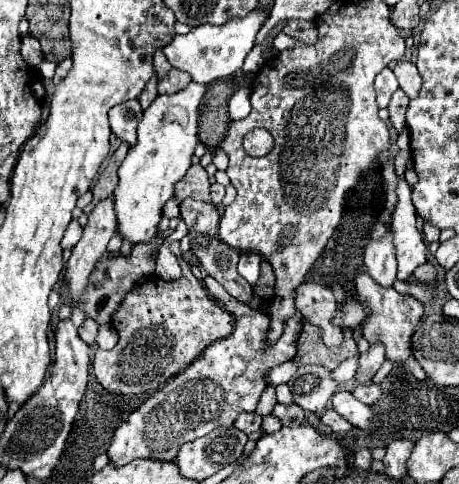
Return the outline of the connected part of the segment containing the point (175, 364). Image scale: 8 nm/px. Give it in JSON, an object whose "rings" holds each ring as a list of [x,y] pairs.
{"rings":[[[171,242],[171,252],[177,256],[181,266],[181,278],[179,280],[161,280],[159,276],[151,276],[133,290],[129,290],[119,304],[117,312],[113,314],[113,328],[119,334],[119,342],[109,352],[95,352],[93,358],[93,374],[99,380],[99,384],[115,394],[143,394],[159,390],[169,378],[185,370],[211,342],[221,340],[233,332],[233,316],[223,308],[217,306],[215,300],[209,296],[209,292],[203,288],[203,284],[193,276],[189,264],[181,258],[179,242]]]}

